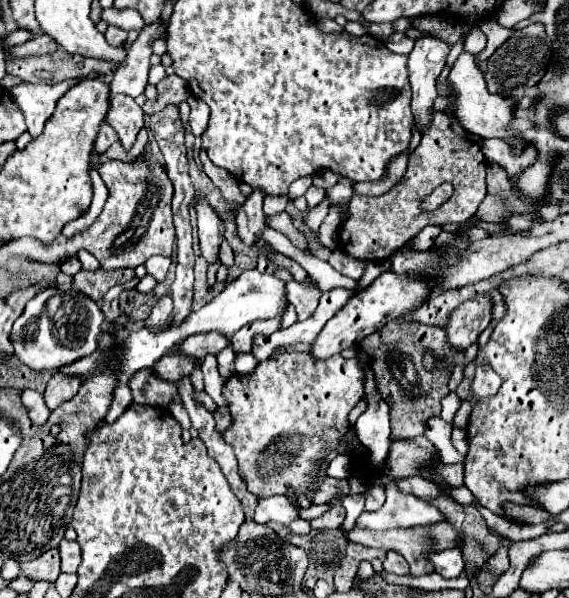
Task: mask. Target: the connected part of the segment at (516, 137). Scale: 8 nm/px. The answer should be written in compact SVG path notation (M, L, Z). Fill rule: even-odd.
M463 52L455 60L455 64L451 68L451 74L449 74L449 82L453 84L453 90L457 92L457 96L455 96L457 120L467 132L471 132L471 134L475 134L479 138L501 138L501 140L505 140L511 146L513 154L521 154L525 150L525 146L529 146L529 142L523 136L523 132L513 126L513 118L515 118L515 110L517 110L517 98L491 94L487 90L487 84L483 80L481 70L475 64L475 56L473 54Z

